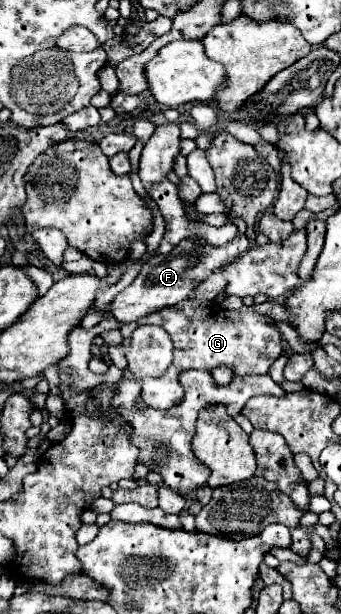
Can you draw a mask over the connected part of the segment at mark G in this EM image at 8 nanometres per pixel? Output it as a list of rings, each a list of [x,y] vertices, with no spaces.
[[[184,300],[174,308],[162,308],[162,312],[154,312],[154,316],[144,316],[142,320],[120,324],[122,338],[128,340],[134,328],[140,324],[156,324],[166,328],[174,344],[174,360],[170,368],[160,378],[148,378],[142,382],[142,402],[152,408],[166,410],[182,400],[184,390],[178,382],[178,374],[182,370],[214,370],[218,366],[232,368],[238,376],[246,374],[268,374],[272,362],[282,354],[282,338],[278,326],[268,322],[266,316],[254,314],[248,306],[240,310],[226,310],[220,306],[198,306],[194,300]]]

